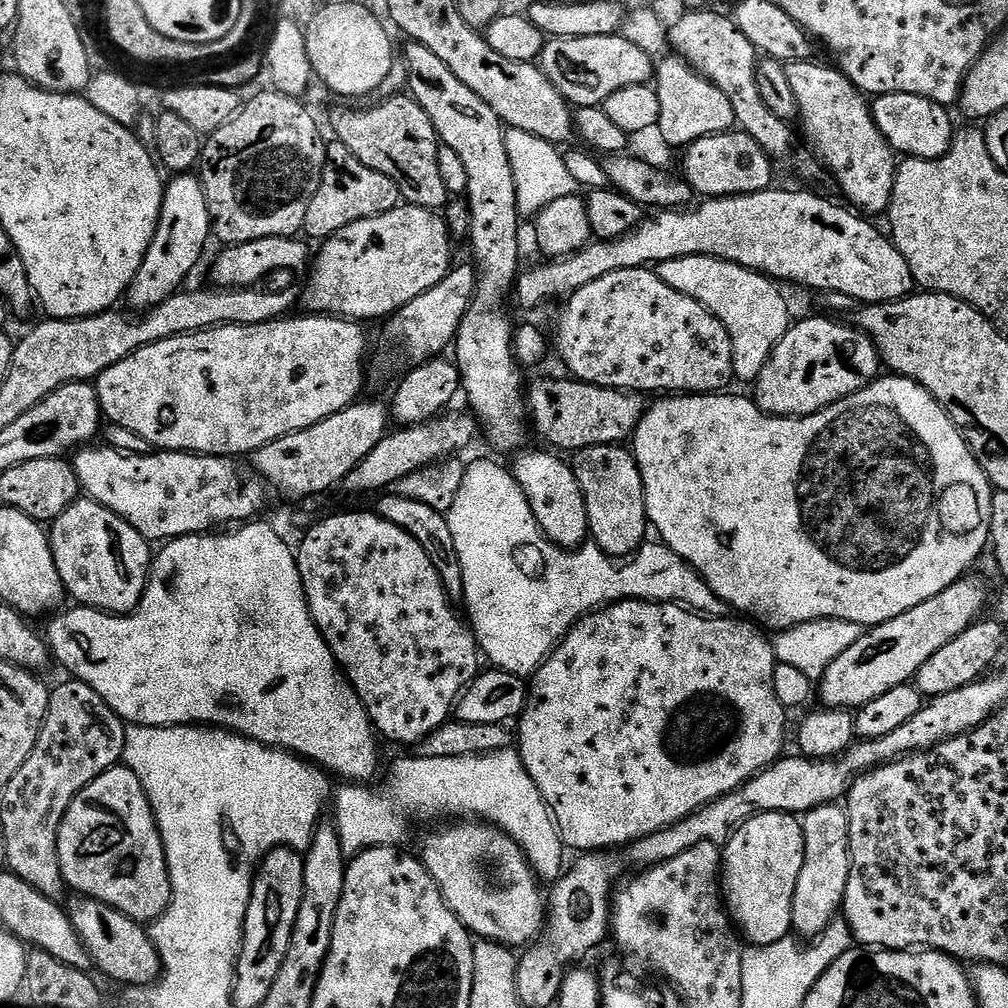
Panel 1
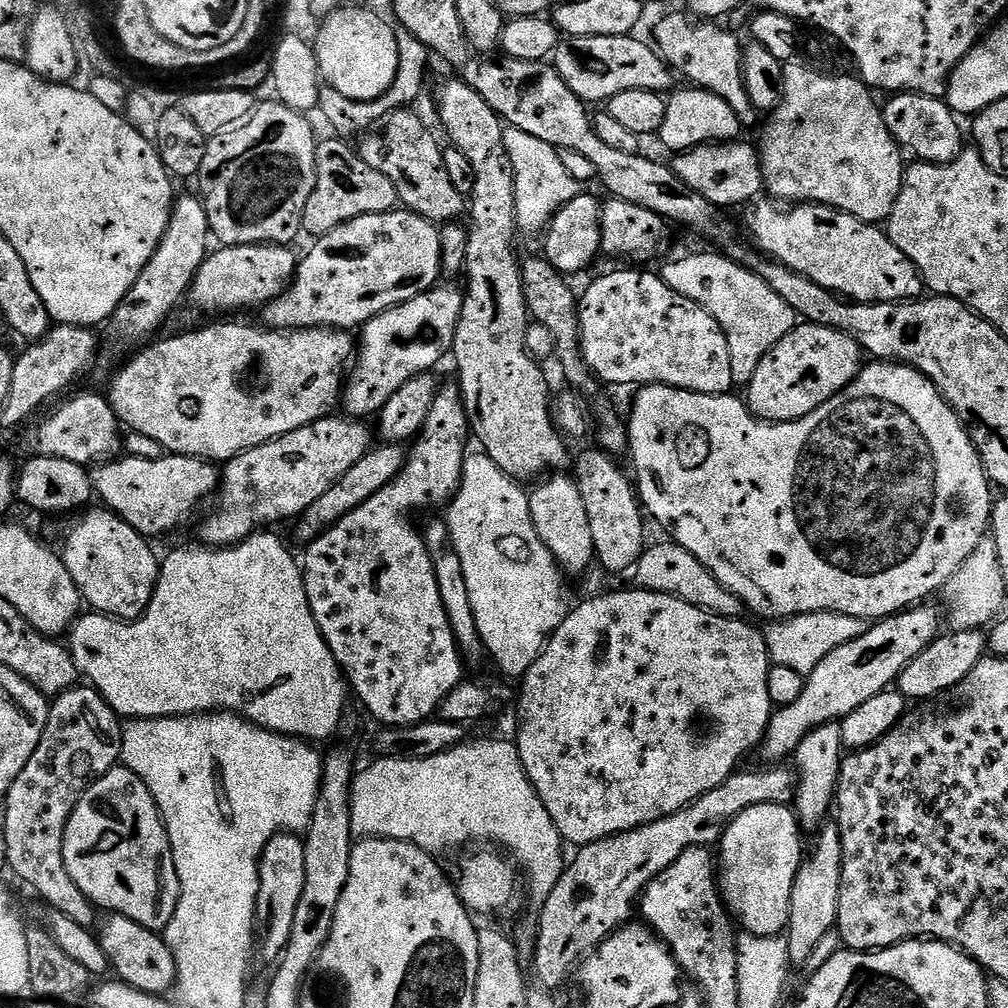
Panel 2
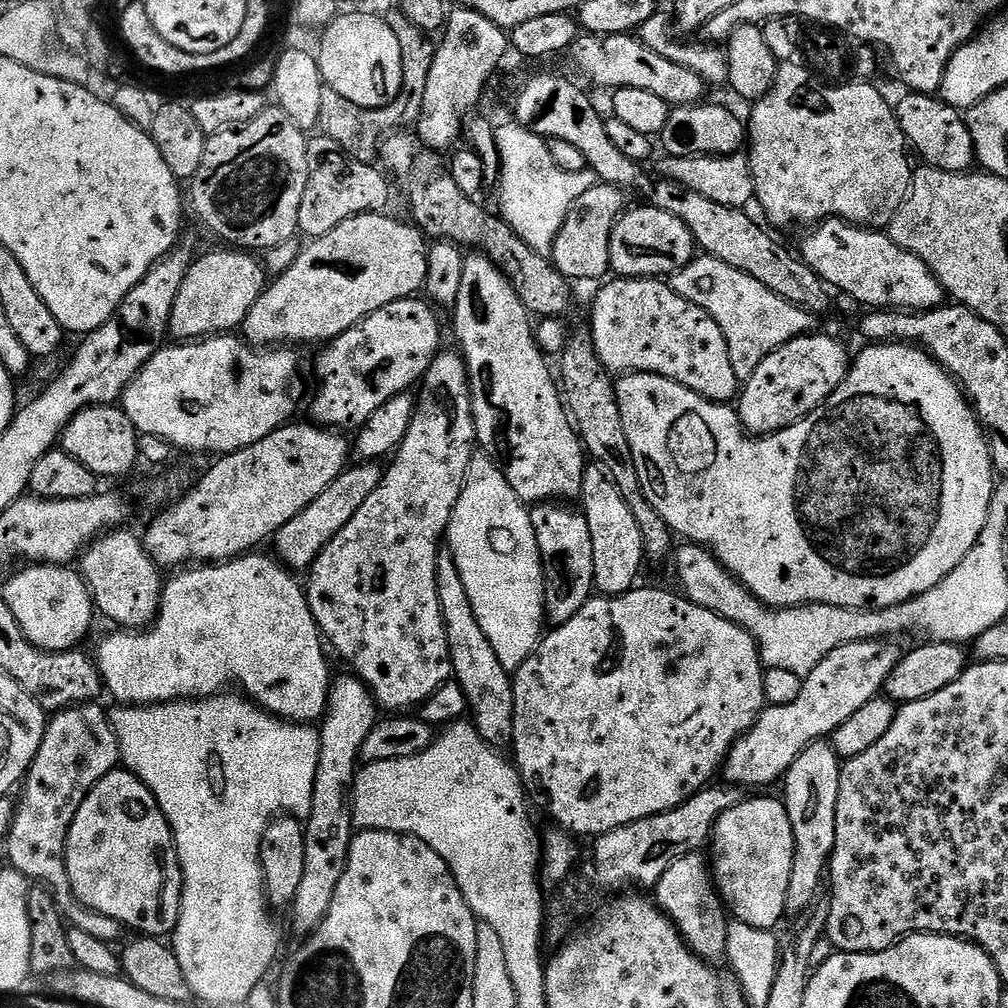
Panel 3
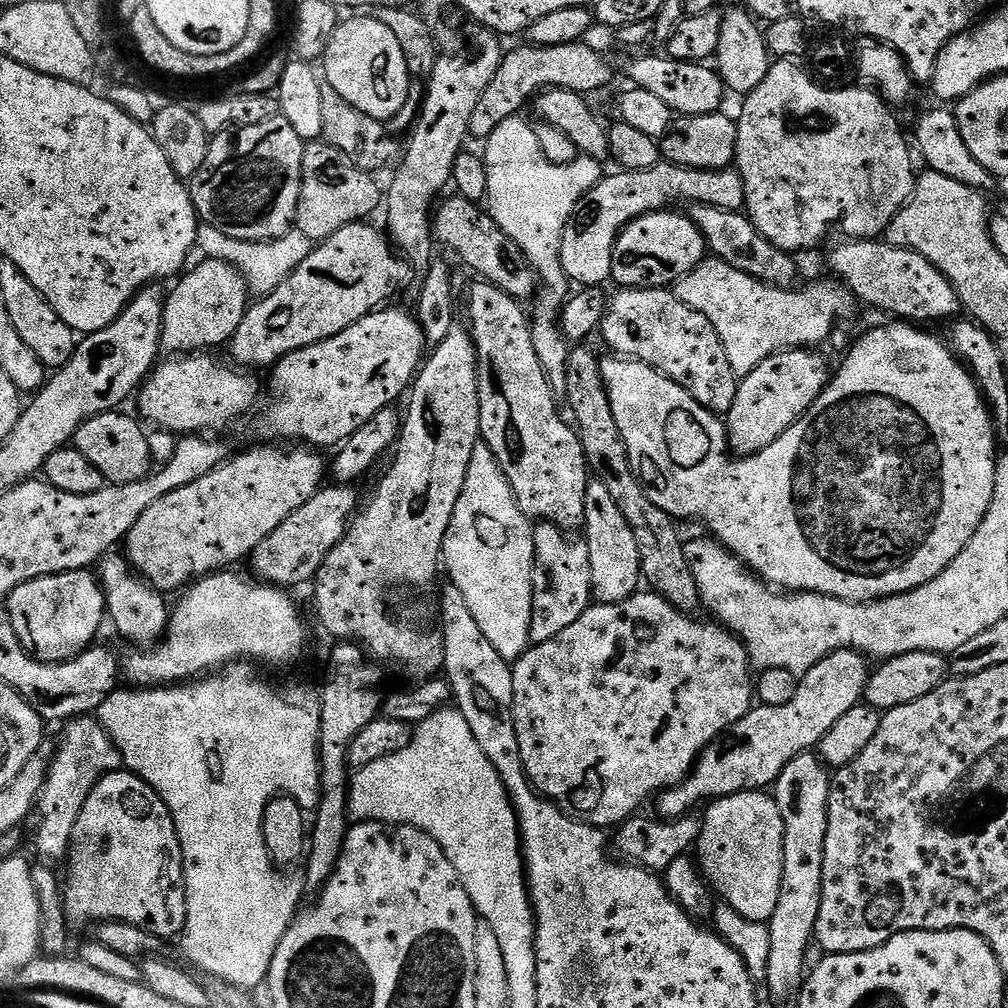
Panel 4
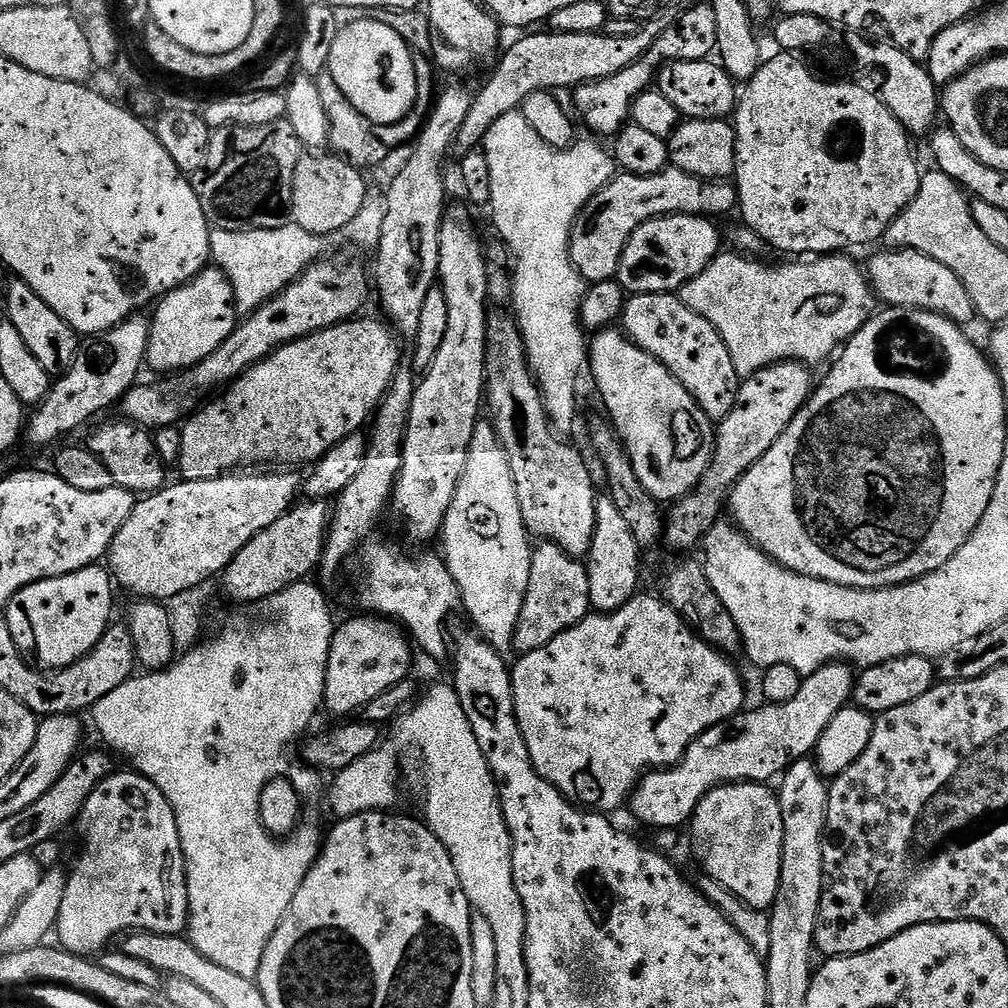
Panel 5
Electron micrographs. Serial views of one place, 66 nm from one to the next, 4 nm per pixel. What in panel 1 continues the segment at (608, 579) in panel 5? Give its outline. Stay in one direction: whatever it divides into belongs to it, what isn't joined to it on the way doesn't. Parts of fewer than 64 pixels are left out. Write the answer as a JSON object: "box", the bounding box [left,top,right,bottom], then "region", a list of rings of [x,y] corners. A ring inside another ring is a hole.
{"box":[570,444,650,557],"region":[[[603,444],[575,453],[570,463],[578,478],[578,486],[582,486],[591,539],[608,556],[631,557],[645,543],[647,536],[644,535],[650,532],[644,501],[644,483],[635,455],[627,447]]]}

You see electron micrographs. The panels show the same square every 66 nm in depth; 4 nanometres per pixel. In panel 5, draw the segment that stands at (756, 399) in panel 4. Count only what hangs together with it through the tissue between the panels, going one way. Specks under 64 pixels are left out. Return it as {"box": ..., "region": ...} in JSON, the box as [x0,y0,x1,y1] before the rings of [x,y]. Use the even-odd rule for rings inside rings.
{"box":[663,360,814,548],"region":[[[785,360],[782,364],[772,364],[758,370],[741,383],[734,410],[719,421],[714,432],[712,462],[700,485],[671,505],[672,513],[666,516],[663,539],[672,548],[692,548],[703,541],[704,536],[721,519],[720,511],[725,511],[730,493],[736,484],[763,458],[766,450],[782,438],[792,419],[804,409],[809,396],[814,391],[814,380],[805,365],[795,360]]]}

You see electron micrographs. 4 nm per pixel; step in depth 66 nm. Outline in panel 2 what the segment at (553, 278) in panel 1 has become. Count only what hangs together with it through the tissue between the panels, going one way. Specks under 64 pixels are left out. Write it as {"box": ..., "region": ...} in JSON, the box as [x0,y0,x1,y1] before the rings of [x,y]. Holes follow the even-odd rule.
{"box":[748,202,925,304],"region":[[[776,202],[768,203],[772,204],[757,203],[751,209],[753,212],[748,220],[748,228],[756,239],[755,247],[782,266],[810,278],[815,284],[837,296],[858,304],[898,304],[917,299],[925,291],[919,270],[912,265],[910,258],[906,258],[906,254],[902,254],[902,250],[898,250],[898,246],[894,246],[894,242],[890,242],[883,227],[867,224],[836,208],[827,208],[824,204],[781,206]]]}

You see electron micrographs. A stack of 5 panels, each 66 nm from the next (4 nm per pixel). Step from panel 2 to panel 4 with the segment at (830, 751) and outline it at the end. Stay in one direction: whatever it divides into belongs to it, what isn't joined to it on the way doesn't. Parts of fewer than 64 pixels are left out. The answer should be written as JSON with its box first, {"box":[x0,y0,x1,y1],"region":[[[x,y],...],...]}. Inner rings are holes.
{"box":[766,751,832,1000],"region":[[[815,751],[798,754],[782,770],[774,785],[774,799],[782,814],[784,827],[784,865],[782,866],[782,890],[778,894],[778,906],[766,922],[770,934],[770,954],[768,955],[768,975],[766,985],[780,1000],[788,1000],[803,988],[806,979],[804,959],[808,956],[808,947],[813,947],[818,910],[822,902],[822,862],[826,850],[826,826],[828,825],[828,803],[832,776],[823,760]]]}

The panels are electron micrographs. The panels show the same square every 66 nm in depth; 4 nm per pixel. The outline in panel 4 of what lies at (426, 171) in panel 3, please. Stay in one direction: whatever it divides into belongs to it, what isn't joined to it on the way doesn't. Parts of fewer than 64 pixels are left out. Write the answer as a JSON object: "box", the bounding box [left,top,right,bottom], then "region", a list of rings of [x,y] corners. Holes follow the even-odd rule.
{"box":[433,194,538,301],"region":[[[452,194],[452,197],[442,204],[434,212],[433,233],[440,234],[444,228],[444,240],[448,243],[449,250],[457,252],[474,271],[481,272],[484,275],[481,277],[487,283],[498,286],[515,300],[531,301],[538,292],[538,277],[526,254],[522,254],[518,242],[514,242],[514,238],[504,233],[498,222],[494,222],[494,218],[488,215],[480,204],[470,202],[459,194]]]}

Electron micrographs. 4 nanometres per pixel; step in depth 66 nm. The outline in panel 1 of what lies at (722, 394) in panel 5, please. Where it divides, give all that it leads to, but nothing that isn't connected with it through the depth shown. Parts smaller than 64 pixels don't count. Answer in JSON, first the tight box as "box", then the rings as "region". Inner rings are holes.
{"box":[554,267,734,394],"region":[[[651,267],[631,268],[630,270],[614,270],[606,274],[606,278],[598,278],[598,282],[590,282],[582,286],[577,292],[573,292],[567,297],[564,309],[560,312],[560,329],[556,332],[556,344],[554,340],[554,352],[560,355],[560,360],[569,368],[571,375],[584,384],[593,384],[603,388],[618,388],[622,392],[635,392],[637,394],[649,394],[648,392],[660,392],[656,394],[720,394],[725,391],[728,383],[733,383],[732,367],[734,358],[732,357],[732,343],[730,334],[726,334],[726,326],[710,314],[694,298],[674,290],[674,286],[666,286],[662,282],[659,271]]]}

